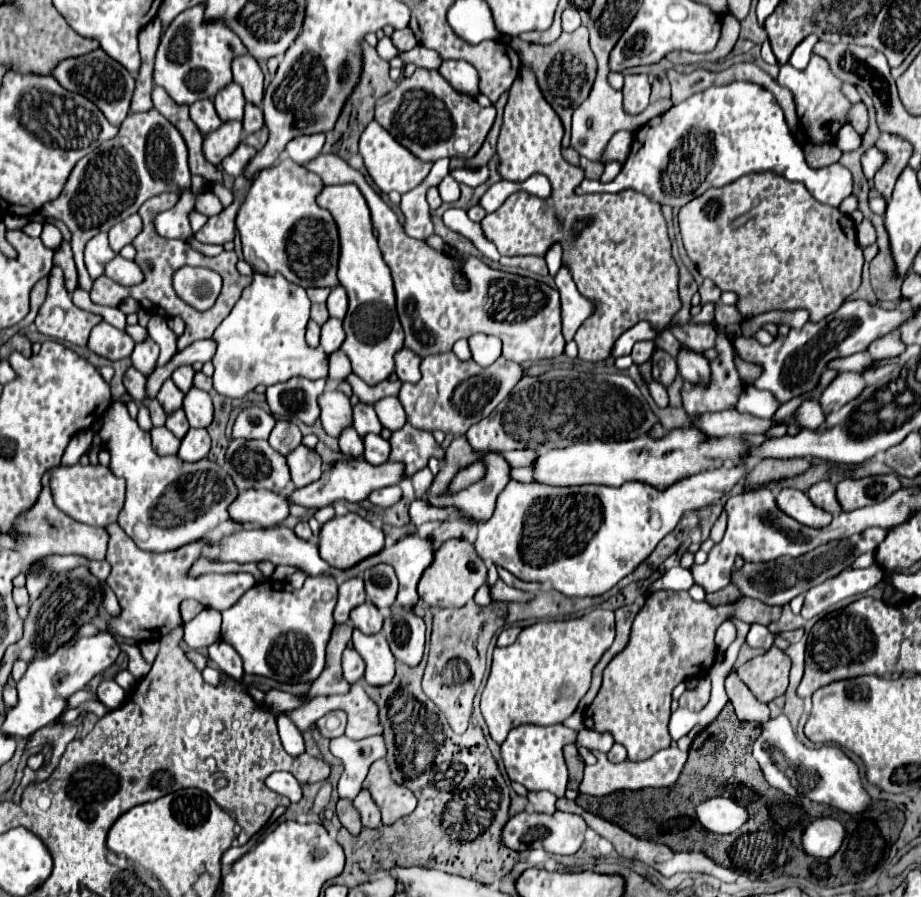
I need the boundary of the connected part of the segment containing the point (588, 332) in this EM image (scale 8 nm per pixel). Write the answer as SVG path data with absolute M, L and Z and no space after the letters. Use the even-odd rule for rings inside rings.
M523 64L521 70L519 70L519 74L517 74L517 78L515 78L515 82L513 82L513 86L511 86L511 90L509 90L509 102L507 102L507 106L505 106L503 126L501 126L501 134L499 134L499 142L497 142L497 156L499 156L497 172L499 172L499 176L501 176L503 180L511 180L511 182L521 182L521 180L529 178L531 174L541 172L541 174L545 174L545 176L549 178L549 182L551 182L551 186L553 186L553 192L551 192L549 198L537 198L537 196L533 196L533 194L529 194L529 192L515 192L515 194L511 194L511 196L505 200L505 204L503 204L495 214L487 214L487 216L481 220L481 230L483 230L485 238L487 238L489 242L493 242L493 244L497 246L497 250L499 250L503 256L525 256L525 254L531 254L531 256L545 256L553 244L561 244L561 248L563 248L563 264L569 268L569 272L571 272L571 276L573 276L573 282L577 284L577 288L581 290L583 296L593 298L593 300L597 300L597 302L601 304L601 306L599 306L599 312L595 312L595 316L591 316L589 320L585 320L583 326L581 326L581 328L577 330L577 334L575 334L575 342L577 342L577 346L579 346L579 358L581 358L581 360L587 360L587 362L601 362L601 360L605 360L605 358L609 358L609 352L611 352L615 340L617 340L623 332L627 332L629 328L633 328L637 322L649 320L657 330L663 330L665 326L671 324L673 316L681 310L681 298L679 298L679 292L677 292L677 286L679 286L679 268L677 268L677 264L675 264L675 260L673 260L673 256L671 256L671 242L669 242L669 234L667 234L667 222L665 222L663 212L661 212L661 204L649 200L645 194L641 194L641 192L637 192L637 190L623 190L623 192L619 192L619 194L577 196L577 194L575 194L575 188L577 188L577 186L581 184L581 180L585 178L585 172L583 172L583 168L573 166L573 164L569 164L569 162L563 158L563 154L561 154L561 140L563 140L563 124L561 124L559 116L553 112L553 108L549 106L549 102L545 100L545 96L541 96L541 88L537 88L537 78L533 76L533 70L531 70L531 68L525 68L525 64ZM583 220L585 220L585 226L583 226L581 230L575 230L575 224L577 224L577 222L583 222Z

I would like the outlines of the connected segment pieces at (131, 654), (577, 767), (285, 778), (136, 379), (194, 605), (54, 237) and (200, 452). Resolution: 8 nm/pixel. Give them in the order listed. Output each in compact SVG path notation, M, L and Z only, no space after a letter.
M122 642L120 643L120 648L128 655L129 661L127 669L136 679L143 678L150 671L151 665L143 659L139 647L134 644Z
M575 744L565 746L563 752L565 752L567 768L569 768L569 788L571 788L571 790L577 790L577 788L579 788L579 782L581 782L581 776L583 776L585 762L581 760L581 756L579 756Z
M273 772L265 782L273 792L287 796L291 802L299 802L303 796L301 784L297 784L297 778L289 772Z
M129 368L125 374L125 388L127 392L133 396L133 400L141 406L149 404L149 396L147 396L147 378L141 376L141 372L137 372L135 368Z
M184 600L180 606L180 612L184 622L192 620L204 609L205 606L195 600Z
M35 214L35 216L33 216L33 220L37 220L37 222L41 222L41 224L43 224L41 240L45 242L45 246L47 246L47 248L51 248L51 250L55 250L55 248L59 246L59 242L61 242L61 232L59 232L59 228L57 228L57 226L53 226L51 222L47 222L47 218L45 218L45 216L41 216L41 214Z
M191 428L187 432L187 436L181 440L181 448L179 448L179 458L185 460L185 462L197 462L197 460L203 460L209 456L209 450L211 450L211 438L207 434L207 430L199 428Z

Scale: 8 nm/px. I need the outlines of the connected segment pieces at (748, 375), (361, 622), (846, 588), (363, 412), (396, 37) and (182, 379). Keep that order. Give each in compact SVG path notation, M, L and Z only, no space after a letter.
M734 351L734 363L738 370L740 379L745 387L752 386L753 382L761 375L762 367L757 364L742 360Z
M363 602L361 606L353 608L351 620L353 620L355 628L359 628L363 634L377 634L383 626L381 612L377 608L373 608L373 604L369 604L369 602Z
M877 564L865 570L845 570L839 576L833 576L831 580L825 580L823 584L813 586L807 592L801 614L809 620L849 596L867 592L881 580L883 580L883 570Z
M359 402L357 406L353 406L353 428L359 432L359 436L367 436L367 432L381 434L383 424L379 422L373 406Z
M409 27L402 30L395 30L391 35L393 44L400 52L406 52L418 45L417 39Z
M181 366L173 372L171 380L175 382L175 386L181 390L181 392L189 392L189 388L193 388L193 368L191 366Z

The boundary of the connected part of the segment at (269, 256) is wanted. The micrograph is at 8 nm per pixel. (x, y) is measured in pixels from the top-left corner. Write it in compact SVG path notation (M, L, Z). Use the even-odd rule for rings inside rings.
M287 156L279 160L277 166L265 168L255 178L253 186L249 188L245 202L237 214L237 232L241 234L243 256L245 262L259 274L281 274L289 282L301 288L335 288L339 286L337 280L337 256L339 256L339 236L337 224L329 210L317 206L317 196L321 194L323 180L315 174L305 170L303 166L295 164Z

